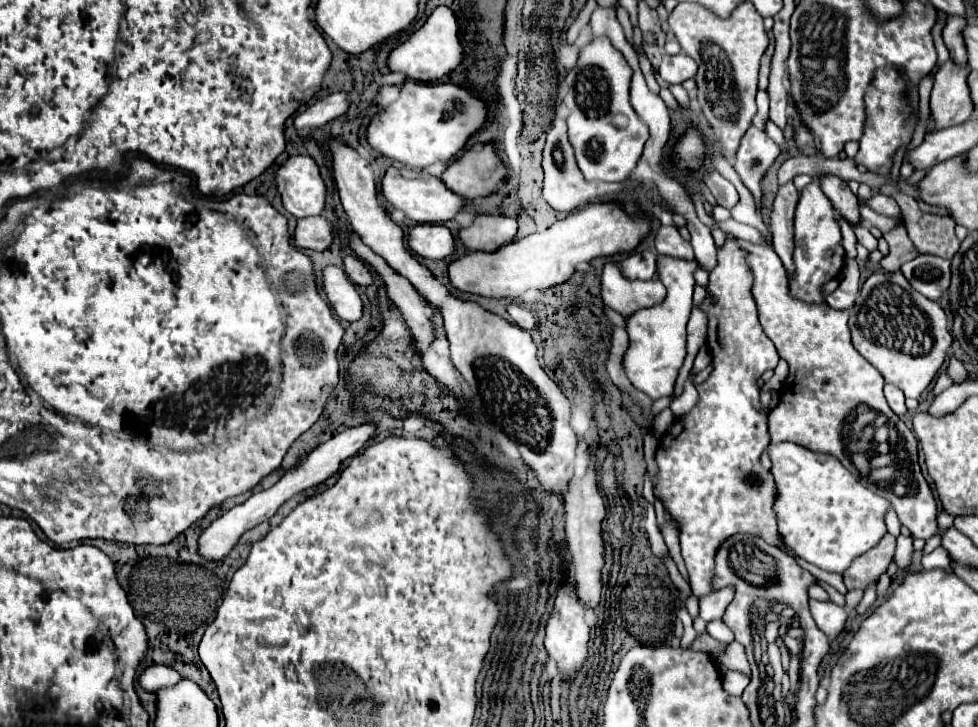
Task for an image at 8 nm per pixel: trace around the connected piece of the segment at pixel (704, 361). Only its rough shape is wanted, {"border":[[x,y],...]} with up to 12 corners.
{"border":[[702,346],[694,360],[696,372],[710,364],[708,346]]}

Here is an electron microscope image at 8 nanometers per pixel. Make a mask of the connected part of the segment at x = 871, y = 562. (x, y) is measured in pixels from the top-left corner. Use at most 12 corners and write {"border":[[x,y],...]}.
{"border":[[896,538],[856,558],[844,572],[846,588],[866,590],[888,570]]}

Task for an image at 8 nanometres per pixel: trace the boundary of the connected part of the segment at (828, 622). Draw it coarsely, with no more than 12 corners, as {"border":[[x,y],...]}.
{"border":[[810,600],[818,628],[830,640],[844,630],[848,614],[834,602]]}

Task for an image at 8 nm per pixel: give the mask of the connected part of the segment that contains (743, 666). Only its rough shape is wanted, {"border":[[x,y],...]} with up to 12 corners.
{"border":[[728,644],[718,662],[750,676],[744,646]]}

